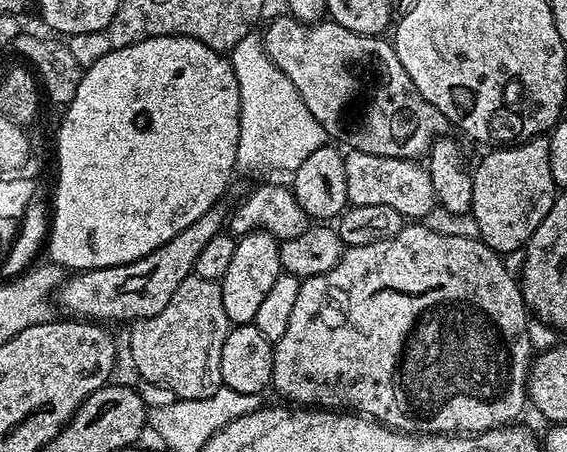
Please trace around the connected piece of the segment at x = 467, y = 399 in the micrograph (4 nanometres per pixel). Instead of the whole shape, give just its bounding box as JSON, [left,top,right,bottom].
[271,224,534,436]

